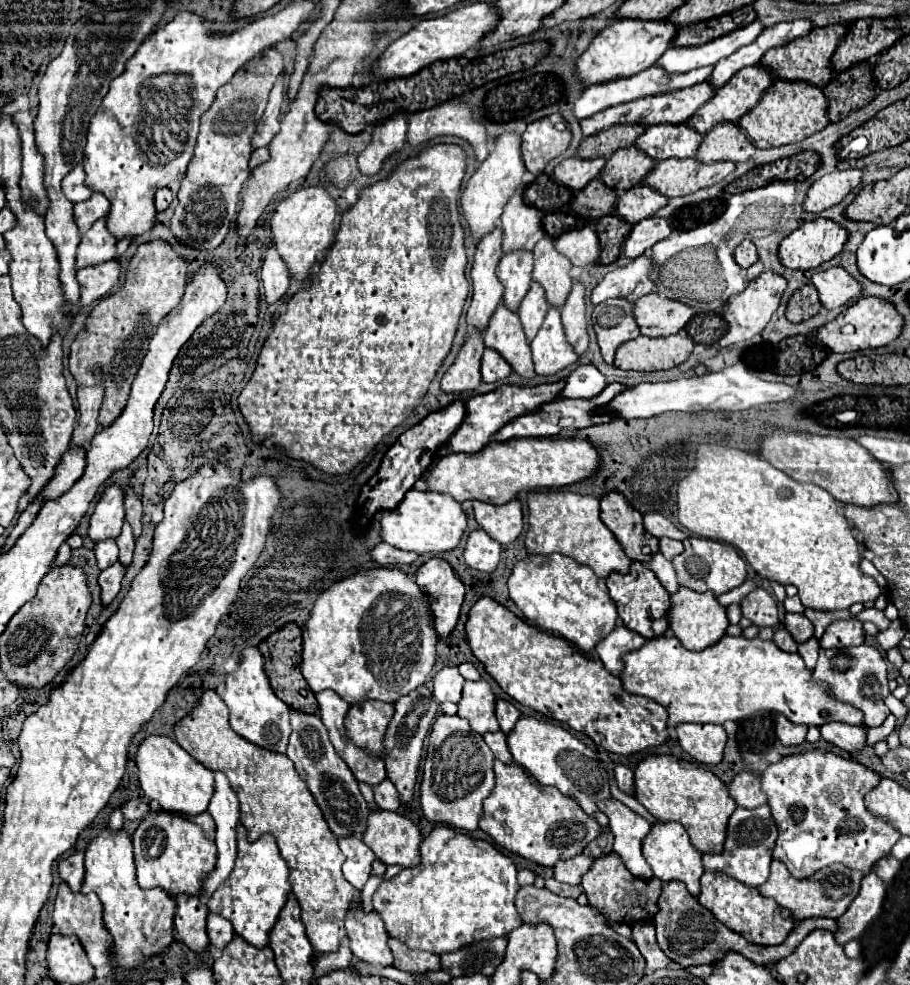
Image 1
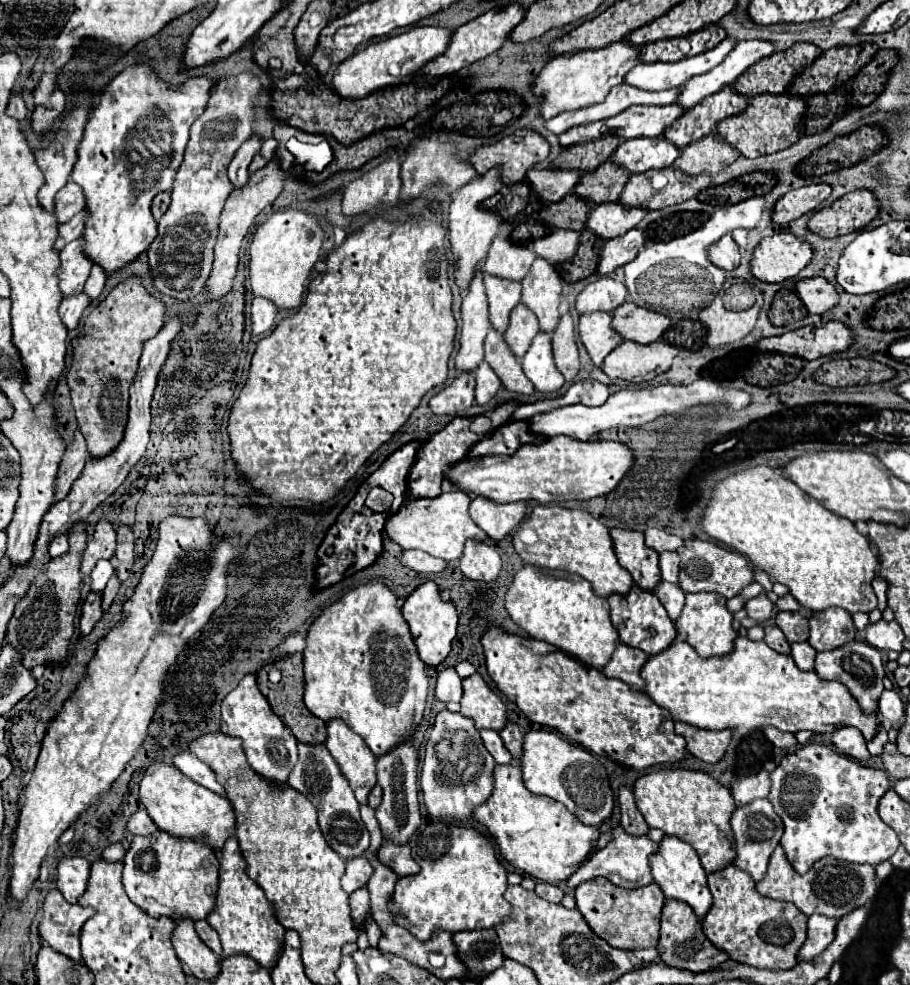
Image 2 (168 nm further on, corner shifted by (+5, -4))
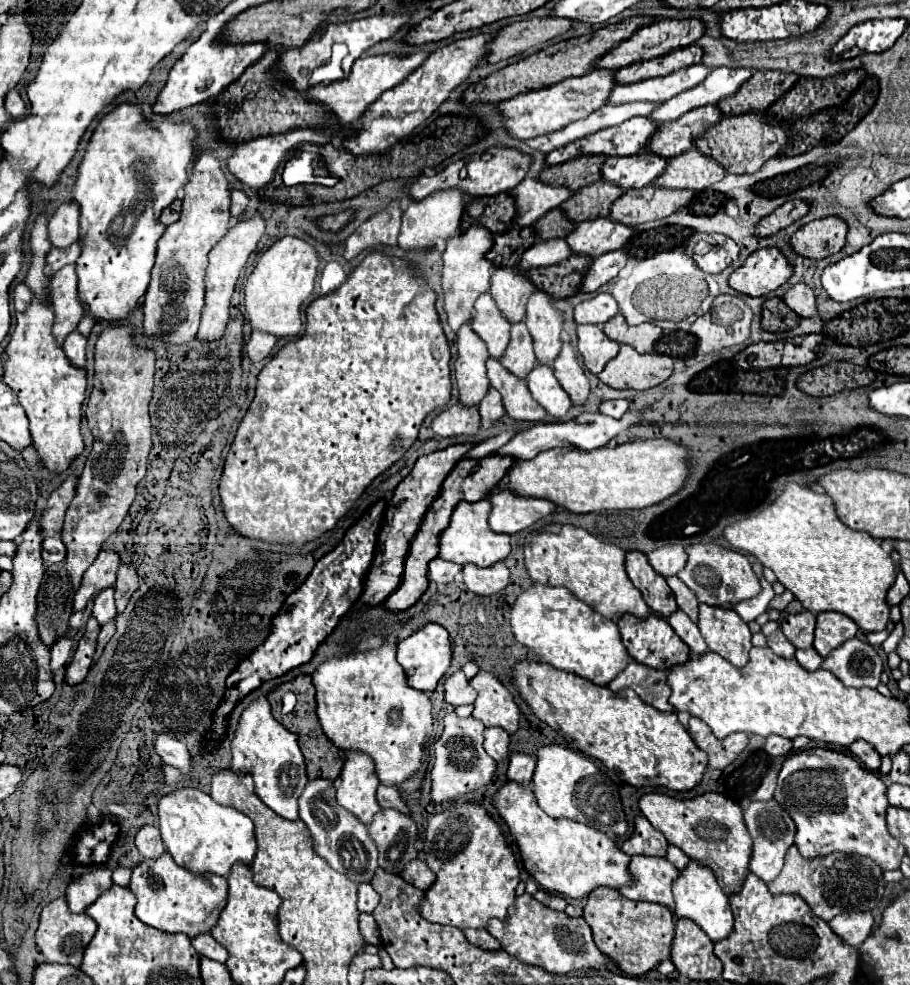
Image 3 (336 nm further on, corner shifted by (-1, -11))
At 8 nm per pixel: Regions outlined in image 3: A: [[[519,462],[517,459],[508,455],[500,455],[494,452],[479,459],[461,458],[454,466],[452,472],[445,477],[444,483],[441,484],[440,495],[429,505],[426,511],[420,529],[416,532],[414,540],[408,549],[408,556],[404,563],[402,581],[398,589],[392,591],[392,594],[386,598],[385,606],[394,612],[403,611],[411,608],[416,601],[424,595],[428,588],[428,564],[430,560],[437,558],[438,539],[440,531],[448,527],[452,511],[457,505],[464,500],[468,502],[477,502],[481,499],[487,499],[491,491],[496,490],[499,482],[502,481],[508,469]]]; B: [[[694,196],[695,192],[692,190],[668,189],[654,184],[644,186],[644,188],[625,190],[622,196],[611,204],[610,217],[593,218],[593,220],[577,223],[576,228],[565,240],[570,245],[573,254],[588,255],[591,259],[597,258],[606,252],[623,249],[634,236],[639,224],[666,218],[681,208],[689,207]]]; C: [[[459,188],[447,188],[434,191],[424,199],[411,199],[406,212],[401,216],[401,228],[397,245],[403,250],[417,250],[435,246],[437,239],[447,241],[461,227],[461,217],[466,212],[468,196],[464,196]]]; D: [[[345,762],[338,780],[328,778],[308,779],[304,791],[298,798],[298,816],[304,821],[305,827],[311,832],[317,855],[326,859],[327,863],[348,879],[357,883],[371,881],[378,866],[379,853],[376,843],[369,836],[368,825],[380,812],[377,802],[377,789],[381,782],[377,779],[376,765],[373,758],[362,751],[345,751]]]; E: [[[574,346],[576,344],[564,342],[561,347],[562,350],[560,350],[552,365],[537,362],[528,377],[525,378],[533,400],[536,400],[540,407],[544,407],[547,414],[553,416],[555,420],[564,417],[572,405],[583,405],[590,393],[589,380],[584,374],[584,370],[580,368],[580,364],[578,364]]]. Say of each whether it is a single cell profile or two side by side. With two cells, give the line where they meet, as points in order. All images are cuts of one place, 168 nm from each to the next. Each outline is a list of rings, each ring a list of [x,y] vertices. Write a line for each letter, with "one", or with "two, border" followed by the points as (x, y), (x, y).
A: one
B: two, border (609, 218), (632, 225), (635, 228)
C: one
D: two, border (337, 780), (335, 782), (337, 802), (367, 825)
E: two, border (551, 365), (550, 367), (559, 386), (573, 404)

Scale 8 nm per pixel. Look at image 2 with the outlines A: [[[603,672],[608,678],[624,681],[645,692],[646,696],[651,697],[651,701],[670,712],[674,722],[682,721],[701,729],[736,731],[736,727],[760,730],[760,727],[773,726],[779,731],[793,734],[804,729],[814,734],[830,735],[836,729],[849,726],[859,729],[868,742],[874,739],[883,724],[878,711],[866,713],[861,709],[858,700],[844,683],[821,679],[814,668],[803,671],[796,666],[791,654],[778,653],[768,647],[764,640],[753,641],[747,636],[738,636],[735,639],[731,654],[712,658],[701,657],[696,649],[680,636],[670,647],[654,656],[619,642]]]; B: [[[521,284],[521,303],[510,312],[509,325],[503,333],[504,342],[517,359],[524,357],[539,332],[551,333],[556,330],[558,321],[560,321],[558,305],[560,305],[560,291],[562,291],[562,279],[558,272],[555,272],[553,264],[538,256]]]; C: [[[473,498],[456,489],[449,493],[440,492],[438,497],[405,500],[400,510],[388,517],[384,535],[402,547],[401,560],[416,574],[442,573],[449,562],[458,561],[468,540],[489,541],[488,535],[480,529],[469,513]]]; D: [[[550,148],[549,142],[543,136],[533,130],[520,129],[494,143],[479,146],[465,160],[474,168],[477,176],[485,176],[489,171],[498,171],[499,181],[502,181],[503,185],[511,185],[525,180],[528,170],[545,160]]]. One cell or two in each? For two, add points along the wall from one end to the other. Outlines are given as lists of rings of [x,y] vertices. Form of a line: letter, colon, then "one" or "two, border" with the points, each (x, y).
A: two, border (649, 656), (640, 670), (640, 675), (645, 683), (643, 690)
B: two, border (521, 301), (534, 316), (540, 331)
C: two, border (403, 550), (411, 548), (420, 549), (448, 562)
D: one

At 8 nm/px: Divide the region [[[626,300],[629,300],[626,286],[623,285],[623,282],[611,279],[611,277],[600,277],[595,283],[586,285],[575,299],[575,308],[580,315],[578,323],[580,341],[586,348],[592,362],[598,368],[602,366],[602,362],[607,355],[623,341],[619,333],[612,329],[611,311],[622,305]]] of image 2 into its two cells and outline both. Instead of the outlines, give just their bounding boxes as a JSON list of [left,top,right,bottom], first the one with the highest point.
[[575,277,629,315],[578,311,623,367]]

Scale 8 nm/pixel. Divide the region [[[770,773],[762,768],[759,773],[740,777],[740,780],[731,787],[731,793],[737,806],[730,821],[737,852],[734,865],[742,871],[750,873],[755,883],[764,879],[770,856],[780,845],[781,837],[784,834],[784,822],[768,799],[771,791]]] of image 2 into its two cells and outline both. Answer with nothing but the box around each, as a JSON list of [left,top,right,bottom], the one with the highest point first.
[[731,769,771,807],[730,798,784,883]]

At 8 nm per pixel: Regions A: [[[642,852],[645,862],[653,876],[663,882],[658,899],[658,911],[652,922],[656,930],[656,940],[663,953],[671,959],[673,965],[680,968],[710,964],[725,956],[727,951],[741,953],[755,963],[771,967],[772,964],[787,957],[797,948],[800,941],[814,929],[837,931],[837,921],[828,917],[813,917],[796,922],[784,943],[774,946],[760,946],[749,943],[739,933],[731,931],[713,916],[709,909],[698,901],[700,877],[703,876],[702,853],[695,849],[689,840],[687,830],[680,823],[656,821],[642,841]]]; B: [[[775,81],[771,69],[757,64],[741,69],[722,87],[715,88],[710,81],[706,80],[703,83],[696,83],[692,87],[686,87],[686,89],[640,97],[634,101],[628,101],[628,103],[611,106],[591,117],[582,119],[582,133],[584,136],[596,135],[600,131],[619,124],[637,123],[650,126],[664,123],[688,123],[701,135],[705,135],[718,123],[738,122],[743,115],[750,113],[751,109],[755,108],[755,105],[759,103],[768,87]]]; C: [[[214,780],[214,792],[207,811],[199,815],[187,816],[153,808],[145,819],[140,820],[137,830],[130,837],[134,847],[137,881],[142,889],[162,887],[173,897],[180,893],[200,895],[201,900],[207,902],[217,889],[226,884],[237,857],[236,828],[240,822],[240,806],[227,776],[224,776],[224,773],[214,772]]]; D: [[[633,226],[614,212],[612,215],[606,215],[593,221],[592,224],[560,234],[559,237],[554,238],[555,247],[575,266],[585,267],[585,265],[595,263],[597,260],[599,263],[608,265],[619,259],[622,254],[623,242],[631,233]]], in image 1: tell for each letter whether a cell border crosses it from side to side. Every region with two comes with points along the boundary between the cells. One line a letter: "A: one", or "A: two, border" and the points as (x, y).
A: two, border (663, 882), (674, 879), (680, 880), (697, 898)
B: two, border (716, 88), (710, 99), (688, 119), (688, 122)
C: two, border (208, 809), (215, 824), (214, 844), (216, 856), (211, 868), (200, 882), (200, 894)
D: two, border (592, 224), (596, 230), (598, 241), (601, 244), (599, 259)

